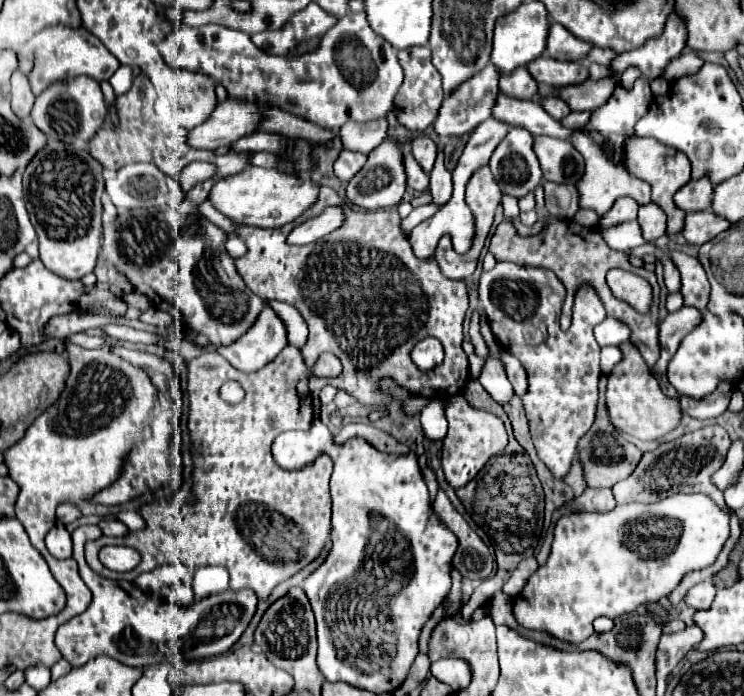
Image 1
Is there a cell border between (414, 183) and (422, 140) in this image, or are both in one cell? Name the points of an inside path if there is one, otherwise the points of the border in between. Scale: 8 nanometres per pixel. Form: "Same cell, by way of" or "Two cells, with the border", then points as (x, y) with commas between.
Two cells, with the border (408, 146), (412, 151), (415, 161), (417, 161), (417, 163), (421, 166), (421, 169), (429, 176)

